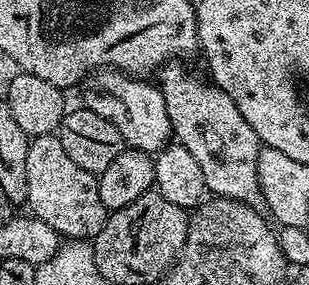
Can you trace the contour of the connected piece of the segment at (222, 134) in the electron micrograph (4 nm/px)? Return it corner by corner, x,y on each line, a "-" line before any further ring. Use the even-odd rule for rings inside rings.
174,61
160,68
159,86
163,101
167,105
167,117
171,121
173,139
191,157
195,157
199,169
203,169
206,192
218,199
233,199
253,209
261,203
257,162
262,149
262,141
247,125
243,113
235,109
235,101
218,89
208,78
196,75

